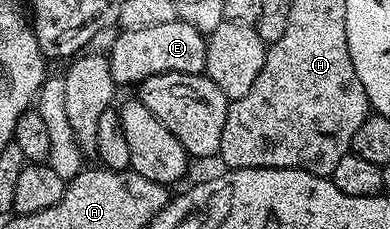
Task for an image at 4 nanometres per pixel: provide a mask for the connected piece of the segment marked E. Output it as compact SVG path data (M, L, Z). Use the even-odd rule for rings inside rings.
M180 19L171 23L159 23L155 27L143 27L140 31L121 29L107 58L112 84L117 87L136 87L151 75L164 73L204 74L207 63L207 37L195 27L191 27L191 23Z

